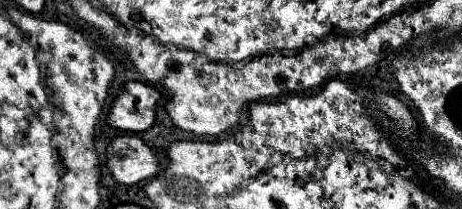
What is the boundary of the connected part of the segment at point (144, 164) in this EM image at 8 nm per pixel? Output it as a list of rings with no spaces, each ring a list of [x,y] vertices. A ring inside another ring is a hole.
[[[119,136],[107,150],[107,168],[119,184],[137,184],[159,174],[159,160],[139,136]]]

